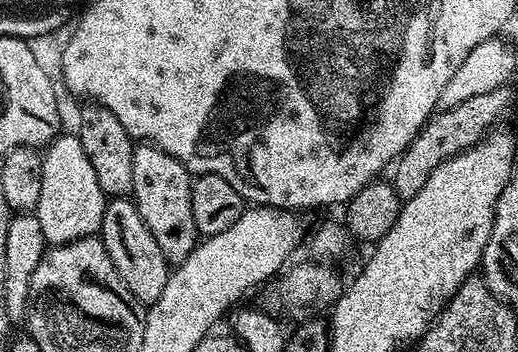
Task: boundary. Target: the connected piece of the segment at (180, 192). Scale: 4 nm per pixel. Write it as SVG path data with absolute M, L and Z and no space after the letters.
M145 141L133 148L131 177L131 198L137 204L139 217L143 217L143 225L151 229L151 237L155 237L159 249L163 249L163 257L170 264L182 263L197 248L199 242L195 217L191 217L193 184L189 170L178 161L176 155L163 153L163 149Z

